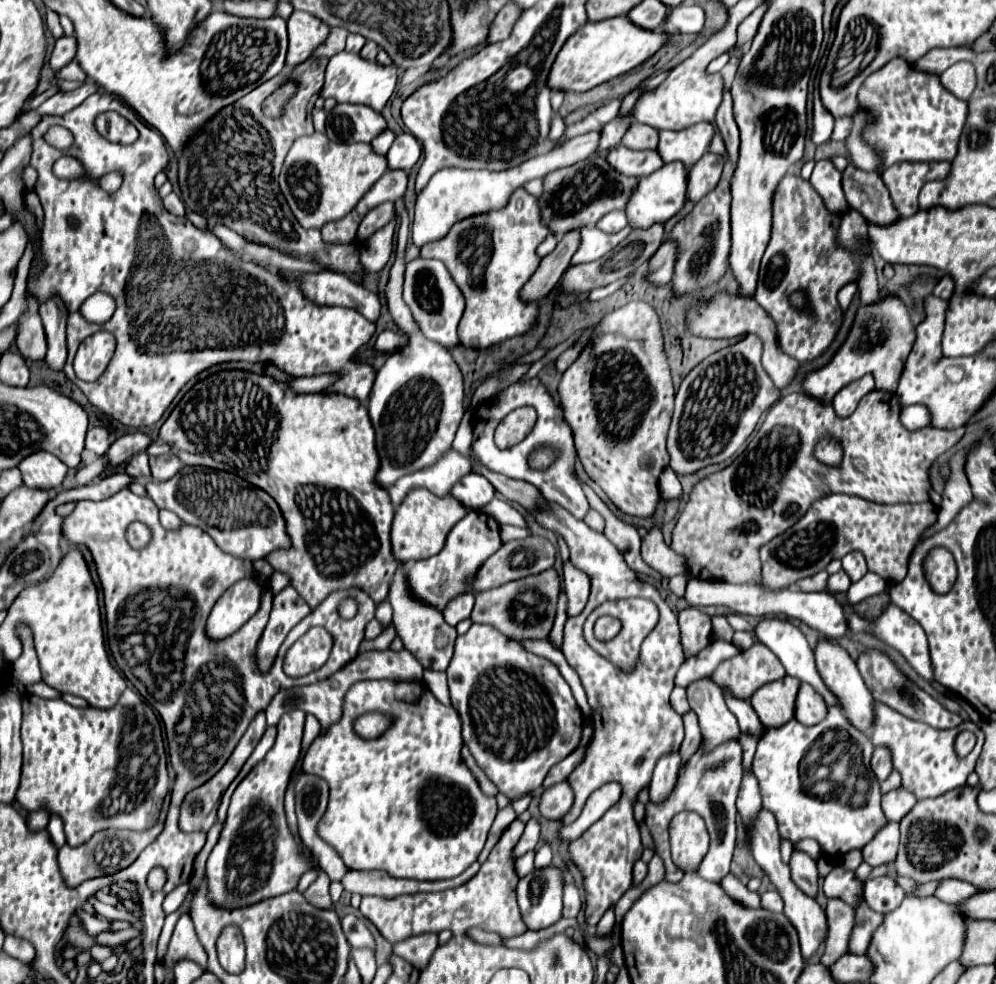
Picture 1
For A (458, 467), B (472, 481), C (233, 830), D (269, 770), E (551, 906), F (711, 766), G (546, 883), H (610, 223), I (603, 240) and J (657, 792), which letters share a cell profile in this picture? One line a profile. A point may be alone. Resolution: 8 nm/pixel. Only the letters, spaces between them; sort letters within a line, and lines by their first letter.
A
B
C D
E G
F
H
I
J

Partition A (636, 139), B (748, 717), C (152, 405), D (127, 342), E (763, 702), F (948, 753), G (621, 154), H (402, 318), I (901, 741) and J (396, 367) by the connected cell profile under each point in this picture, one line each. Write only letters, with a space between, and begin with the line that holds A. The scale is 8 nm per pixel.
A
B
C D
E
F I
G
H J

